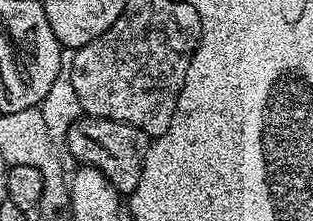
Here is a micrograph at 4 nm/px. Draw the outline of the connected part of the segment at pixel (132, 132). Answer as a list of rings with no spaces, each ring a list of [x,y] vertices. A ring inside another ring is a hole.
[[[83,115],[81,119],[68,130],[65,142],[65,151],[70,151],[70,156],[79,165],[94,167],[108,178],[108,182],[121,194],[137,193],[140,174],[144,170],[144,158],[148,154],[151,137],[145,136],[136,126],[105,120],[99,116]]]

